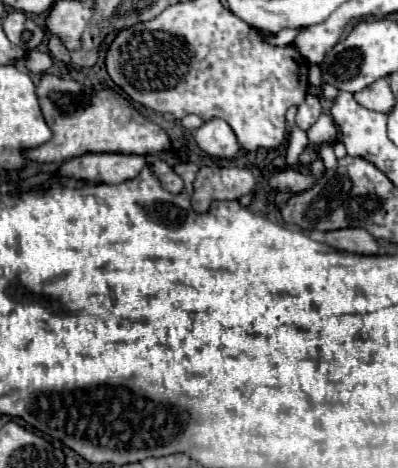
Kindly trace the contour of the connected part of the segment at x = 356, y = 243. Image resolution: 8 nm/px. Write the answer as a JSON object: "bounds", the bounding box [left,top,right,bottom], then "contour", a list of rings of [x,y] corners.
{"bounds":[326,228,378,254],"contour":[[[346,228],[346,230],[330,230],[326,232],[326,244],[354,254],[378,254],[376,240],[362,228]]]}

